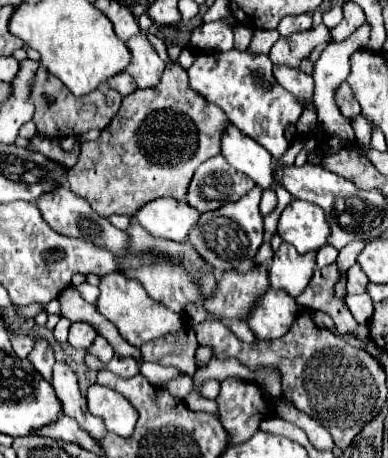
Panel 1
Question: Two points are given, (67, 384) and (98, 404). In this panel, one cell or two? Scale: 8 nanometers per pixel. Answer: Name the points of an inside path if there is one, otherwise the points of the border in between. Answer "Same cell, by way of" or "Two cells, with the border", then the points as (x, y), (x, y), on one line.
Two cells, with the border (86, 394), (88, 410), (95, 417), (103, 420), (108, 432)

